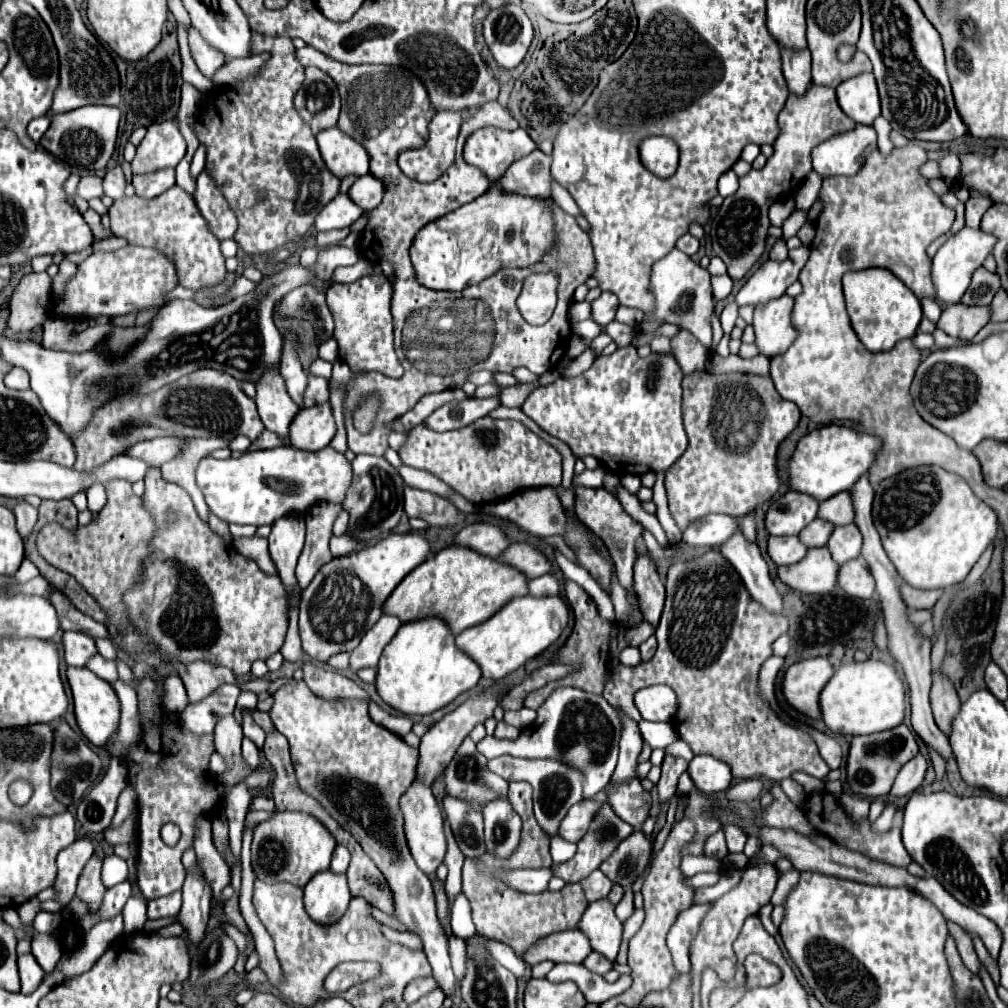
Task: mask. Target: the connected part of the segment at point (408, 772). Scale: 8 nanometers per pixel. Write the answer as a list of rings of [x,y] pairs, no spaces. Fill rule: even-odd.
[[[303,680],[281,686],[273,694],[269,716],[289,740],[297,782],[313,796],[353,838],[385,876],[395,904],[395,916],[423,940],[425,956],[439,988],[453,996],[457,978],[451,972],[447,936],[439,924],[431,880],[419,872],[403,836],[399,796],[413,784],[419,750],[369,718],[365,700],[325,700],[315,696]]]

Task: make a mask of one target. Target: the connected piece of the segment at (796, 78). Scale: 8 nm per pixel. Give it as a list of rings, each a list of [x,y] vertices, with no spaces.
[[[781,48],[783,74],[789,86],[789,92],[803,94],[811,84],[811,54],[809,50],[789,50]]]

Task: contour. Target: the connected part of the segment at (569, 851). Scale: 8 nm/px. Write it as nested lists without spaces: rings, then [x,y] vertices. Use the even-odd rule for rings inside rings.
[[[554,836],[550,840],[550,854],[553,864],[561,864],[575,855],[575,844],[569,844],[560,836]]]

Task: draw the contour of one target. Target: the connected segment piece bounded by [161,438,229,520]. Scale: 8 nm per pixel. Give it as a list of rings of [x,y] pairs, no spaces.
[[[185,438],[185,442],[195,442],[195,448],[185,446],[185,450],[181,450],[173,460],[161,464],[161,474],[163,474],[163,480],[175,482],[181,488],[185,488],[189,492],[189,496],[193,498],[199,516],[203,520],[207,520],[209,508],[207,508],[207,504],[203,500],[201,490],[195,484],[195,468],[197,468],[197,464],[205,456],[209,456],[217,448],[229,446],[229,442],[221,440],[221,438],[209,438],[209,440],[191,440],[191,438]]]

